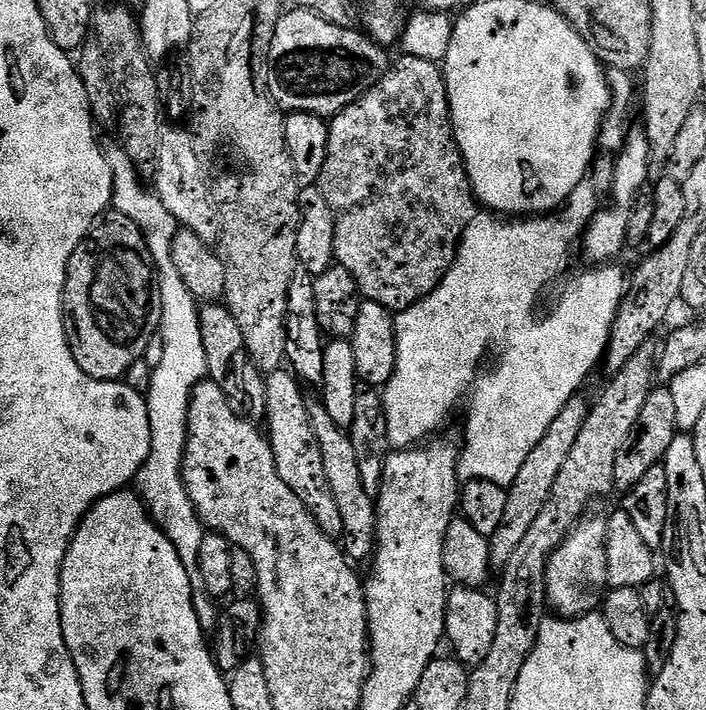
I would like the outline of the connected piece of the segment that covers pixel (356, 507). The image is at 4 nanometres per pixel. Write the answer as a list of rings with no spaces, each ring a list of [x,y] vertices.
[[[308,400],[310,426],[314,426],[314,438],[318,438],[318,450],[322,450],[322,466],[326,470],[326,482],[330,482],[330,494],[334,494],[334,502],[338,502],[338,510],[342,513],[343,539],[346,543],[346,555],[349,561],[373,559],[376,551],[376,502],[373,496],[366,494],[366,486],[362,486],[362,473],[358,471],[358,454],[354,454],[354,442],[351,435],[330,414],[326,414],[323,400]]]

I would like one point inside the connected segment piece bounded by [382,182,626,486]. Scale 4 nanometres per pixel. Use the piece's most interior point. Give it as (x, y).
(489, 295)

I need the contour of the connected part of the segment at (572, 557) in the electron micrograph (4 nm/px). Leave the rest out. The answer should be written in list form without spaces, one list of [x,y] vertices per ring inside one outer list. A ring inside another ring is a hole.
[[[585,515],[572,533],[562,542],[548,563],[546,570],[547,607],[557,617],[579,618],[592,613],[603,605],[608,583],[608,522],[602,515]]]

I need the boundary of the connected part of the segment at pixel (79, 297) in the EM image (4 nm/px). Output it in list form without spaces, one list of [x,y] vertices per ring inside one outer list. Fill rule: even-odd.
[[[109,210],[93,224],[88,236],[74,250],[68,263],[64,283],[64,329],[74,362],[86,375],[95,380],[123,381],[126,370],[134,362],[143,360],[150,338],[160,331],[162,298],[158,287],[158,273],[152,262],[142,230],[126,214]]]

